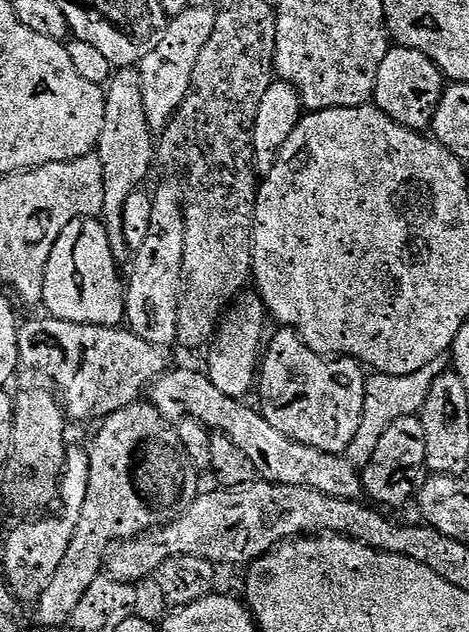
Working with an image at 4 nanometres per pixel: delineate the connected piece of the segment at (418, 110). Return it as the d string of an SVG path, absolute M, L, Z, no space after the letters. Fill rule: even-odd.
M392 46L380 57L372 81L372 100L382 114L386 114L403 128L424 130L432 123L432 114L440 95L444 93L446 77L426 54L413 48Z

